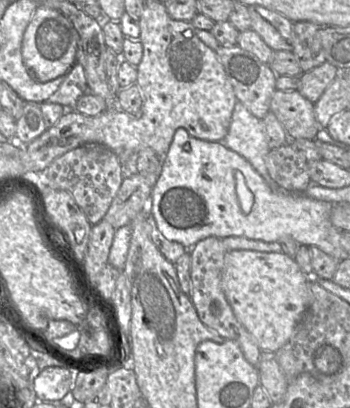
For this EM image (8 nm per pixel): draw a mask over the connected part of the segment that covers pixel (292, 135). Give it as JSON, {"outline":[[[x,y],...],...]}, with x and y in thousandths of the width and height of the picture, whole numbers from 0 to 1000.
{"outline":[[[786,221],[771,250],[783,277],[829,343],[891,341],[923,316],[903,292],[897,255],[857,225]]]}

